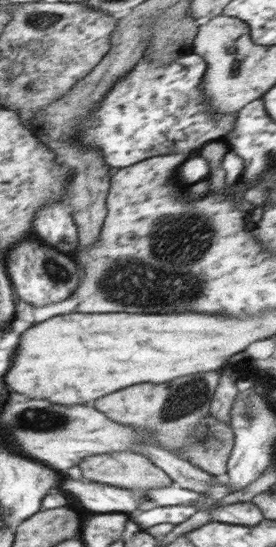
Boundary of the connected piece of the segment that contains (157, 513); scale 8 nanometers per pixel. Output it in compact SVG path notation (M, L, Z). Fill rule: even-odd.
M196 504L188 505L171 505L158 506L148 511L138 511L130 515L130 519L136 519L136 525L142 531L148 530L150 527L170 523L174 526L186 522L195 516L198 511ZM136 515L136 517L134 517Z

